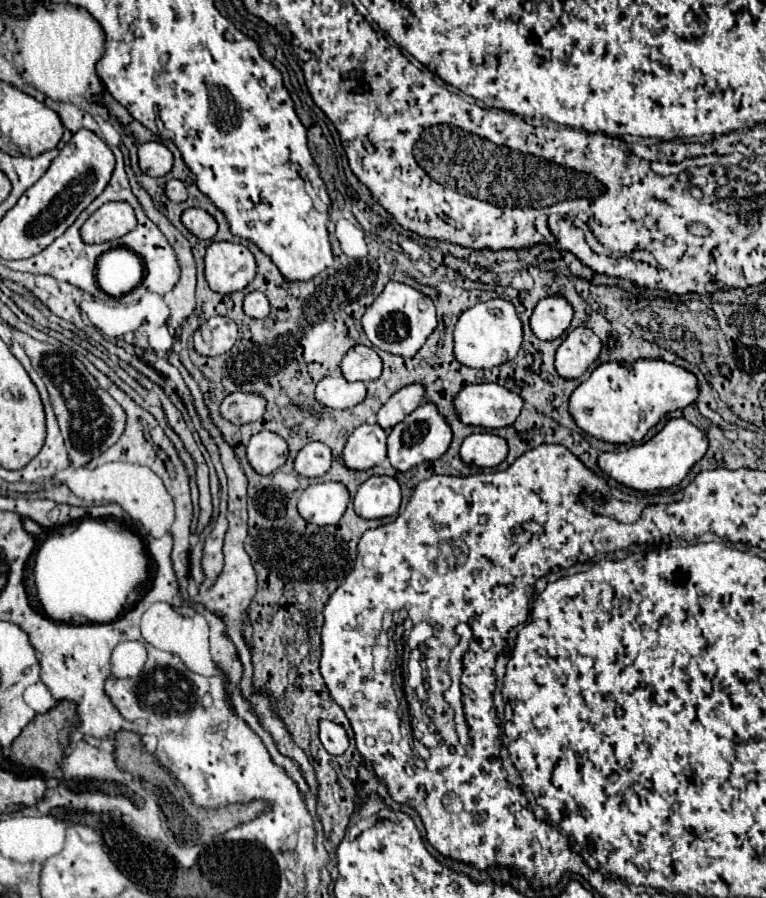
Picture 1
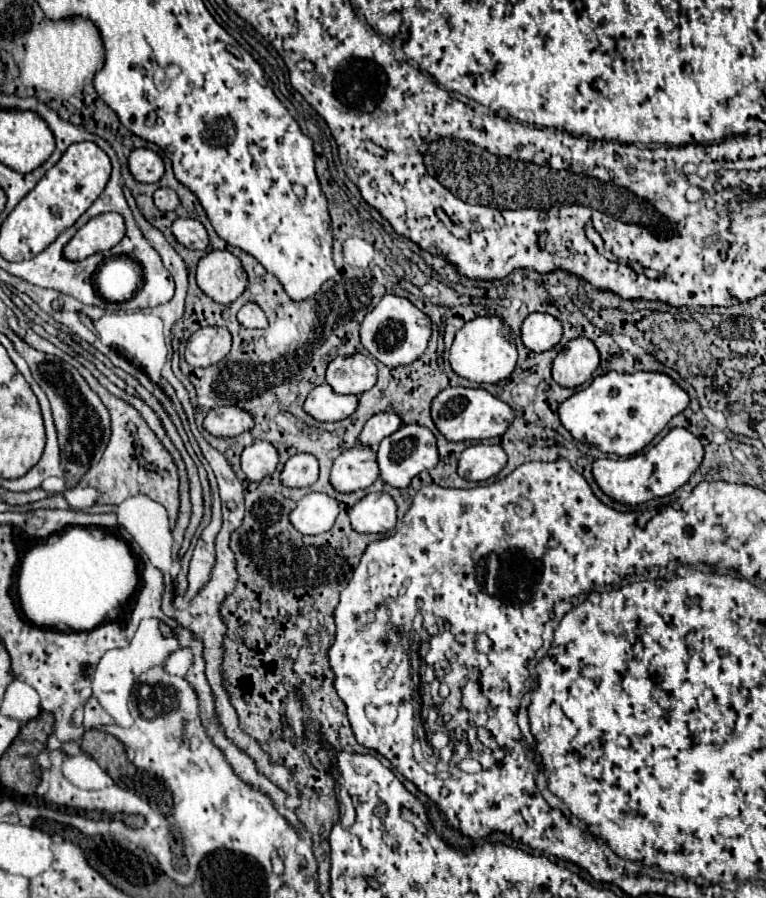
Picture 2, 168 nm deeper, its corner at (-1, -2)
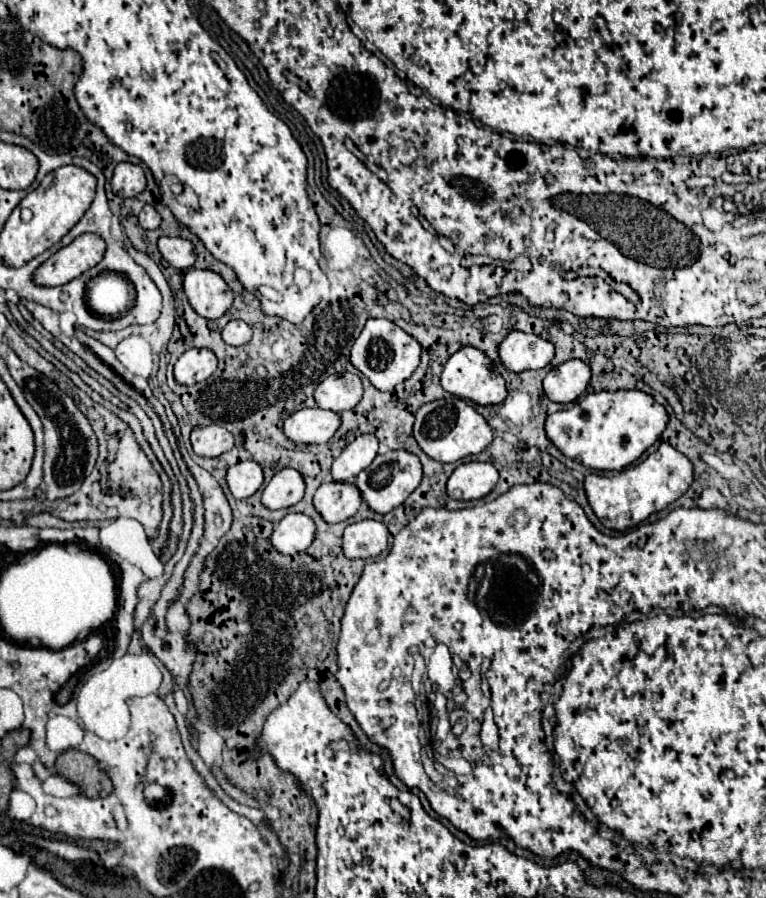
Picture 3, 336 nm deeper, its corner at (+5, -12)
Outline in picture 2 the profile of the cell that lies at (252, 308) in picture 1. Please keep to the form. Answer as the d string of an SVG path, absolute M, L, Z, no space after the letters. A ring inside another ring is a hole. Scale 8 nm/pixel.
M248 302L240 308L238 312L238 322L244 326L244 328L266 328L268 326L268 320L264 316L264 312L260 310L258 304L254 302Z

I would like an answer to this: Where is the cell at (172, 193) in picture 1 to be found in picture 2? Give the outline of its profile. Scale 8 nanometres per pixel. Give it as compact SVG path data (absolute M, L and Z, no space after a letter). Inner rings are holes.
M158 188L154 192L154 204L162 212L172 212L180 204L180 200L178 200L178 194L174 190L170 190L170 188Z

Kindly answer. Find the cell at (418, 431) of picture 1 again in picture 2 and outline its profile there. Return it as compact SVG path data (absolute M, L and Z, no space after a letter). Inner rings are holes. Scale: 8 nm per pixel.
M408 424L400 426L394 434L386 436L378 450L378 468L380 468L380 478L390 484L392 488L408 488L412 478L418 476L424 470L430 470L438 464L438 448L436 448L436 438L434 434L418 424Z

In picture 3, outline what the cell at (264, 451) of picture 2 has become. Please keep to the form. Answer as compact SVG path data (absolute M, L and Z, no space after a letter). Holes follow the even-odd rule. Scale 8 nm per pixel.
M244 460L244 462L238 462L228 468L226 482L228 482L228 488L234 494L234 498L242 500L242 498L252 496L262 486L264 474L262 474L262 468L258 462Z

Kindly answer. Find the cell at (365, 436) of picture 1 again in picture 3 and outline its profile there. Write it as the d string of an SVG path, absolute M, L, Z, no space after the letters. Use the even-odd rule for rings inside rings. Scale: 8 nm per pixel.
M330 480L322 484L314 494L314 506L326 522L342 522L358 512L362 494L354 482Z

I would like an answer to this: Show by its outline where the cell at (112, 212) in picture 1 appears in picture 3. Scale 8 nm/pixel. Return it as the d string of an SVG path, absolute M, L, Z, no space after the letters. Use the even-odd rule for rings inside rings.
M82 234L68 246L52 254L34 274L34 282L42 286L62 286L88 268L96 266L106 254L106 242L96 234Z

